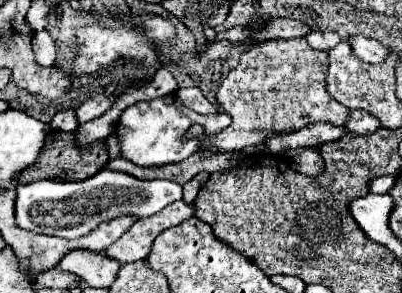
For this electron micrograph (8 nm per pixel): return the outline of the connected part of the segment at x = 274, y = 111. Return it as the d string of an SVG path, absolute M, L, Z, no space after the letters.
M305 37L265 41L257 45L257 49L243 53L239 65L223 79L217 91L217 103L225 113L231 115L231 125L221 133L217 133L213 139L205 141L205 149L241 151L251 145L261 145L273 135L287 135L317 121L327 121L331 125L345 125L349 119L349 109L345 109L345 105L341 105L337 99L329 95L327 69L329 69L329 55L311 49Z

